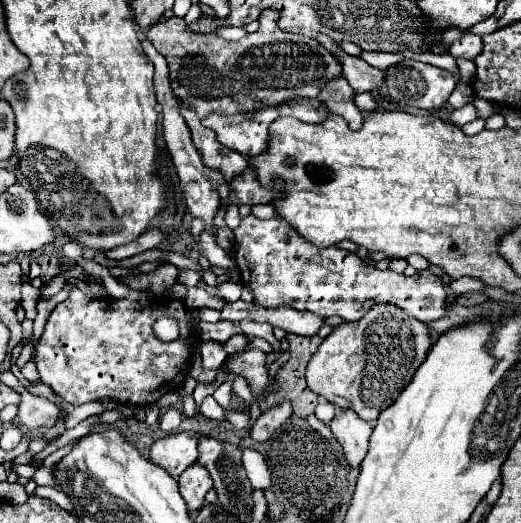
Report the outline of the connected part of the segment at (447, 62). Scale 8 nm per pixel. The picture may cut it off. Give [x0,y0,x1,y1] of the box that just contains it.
[402,51,460,83]

